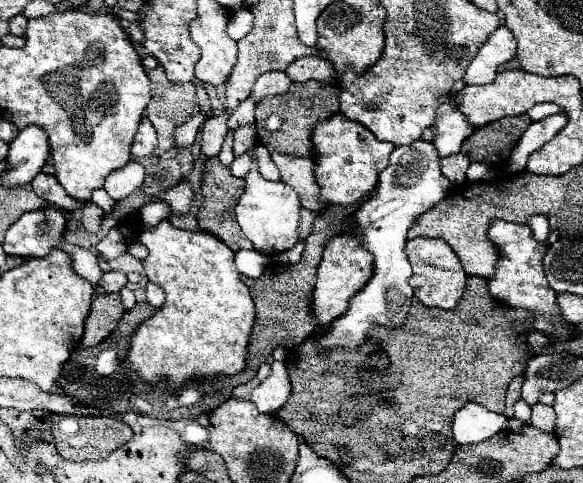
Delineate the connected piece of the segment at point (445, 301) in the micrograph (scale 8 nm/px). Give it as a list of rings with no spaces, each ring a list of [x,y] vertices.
[[[414,238],[414,240],[408,240],[404,248],[406,248],[408,260],[412,264],[410,286],[414,290],[414,296],[426,306],[444,308],[444,310],[454,308],[464,292],[466,278],[468,278],[468,274],[464,272],[462,264],[460,264],[460,258],[454,254],[454,250],[448,244],[444,244],[442,240],[434,240],[434,238]]]

